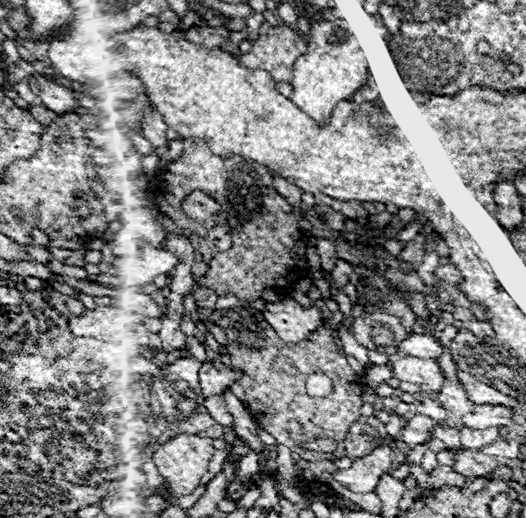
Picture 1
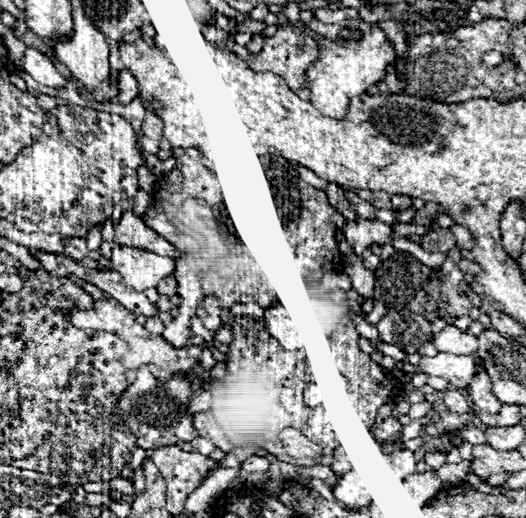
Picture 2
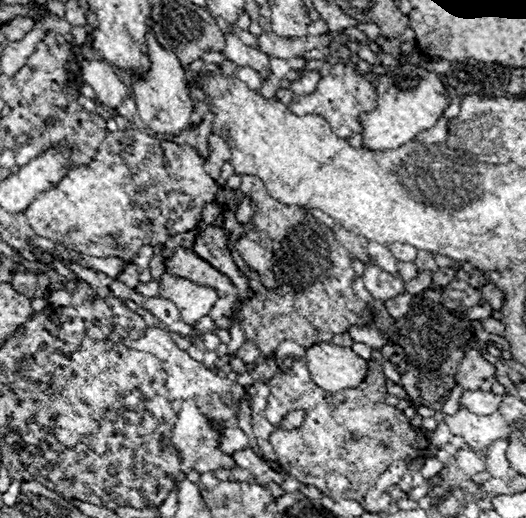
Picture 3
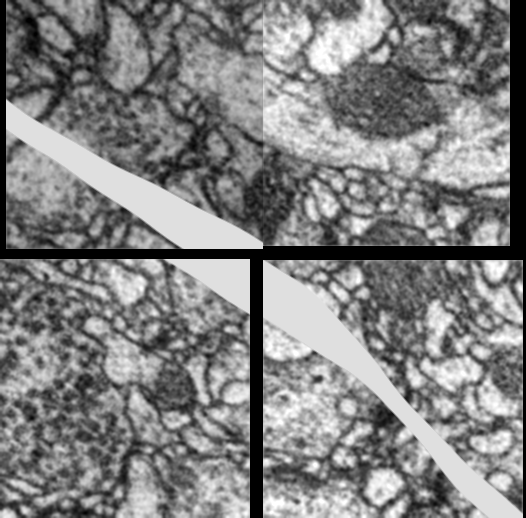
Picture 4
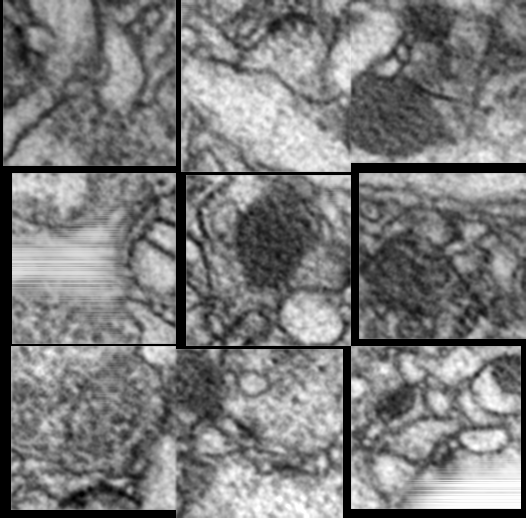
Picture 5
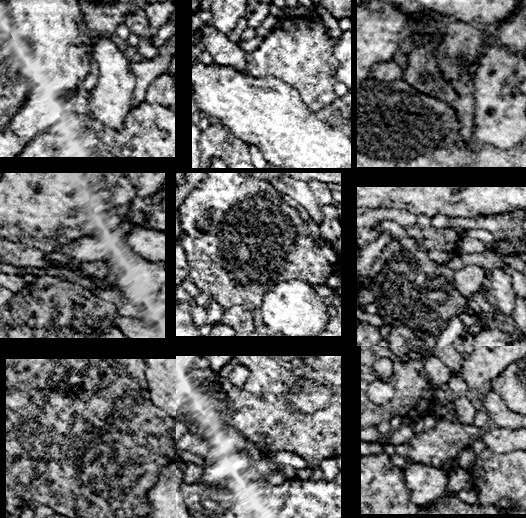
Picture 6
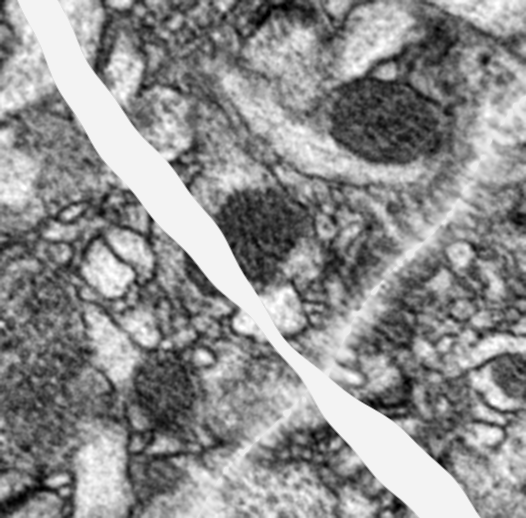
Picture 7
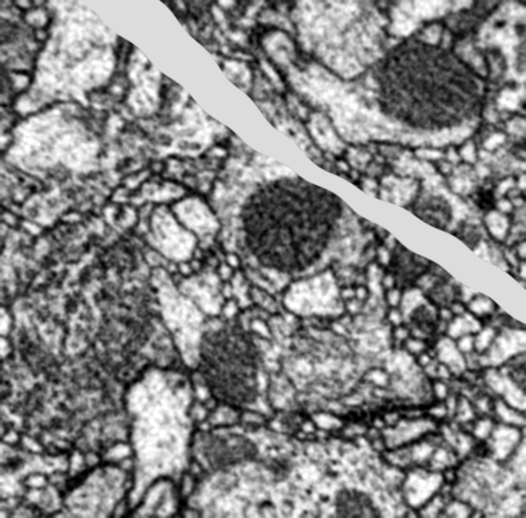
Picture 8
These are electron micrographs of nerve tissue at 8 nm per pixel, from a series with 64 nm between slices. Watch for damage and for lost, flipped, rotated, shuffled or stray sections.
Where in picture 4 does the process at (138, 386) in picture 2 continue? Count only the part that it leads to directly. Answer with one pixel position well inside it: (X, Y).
(145, 417)

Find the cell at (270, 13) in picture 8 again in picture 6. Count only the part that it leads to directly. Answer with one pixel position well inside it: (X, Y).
(226, 54)

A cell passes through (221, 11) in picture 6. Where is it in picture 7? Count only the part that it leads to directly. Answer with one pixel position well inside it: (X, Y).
(224, 3)

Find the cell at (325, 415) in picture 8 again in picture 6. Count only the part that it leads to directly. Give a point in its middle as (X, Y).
(284, 458)

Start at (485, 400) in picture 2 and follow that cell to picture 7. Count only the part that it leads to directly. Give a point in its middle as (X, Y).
(480, 411)

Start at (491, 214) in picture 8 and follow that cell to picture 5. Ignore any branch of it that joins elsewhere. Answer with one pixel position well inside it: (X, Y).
(466, 264)

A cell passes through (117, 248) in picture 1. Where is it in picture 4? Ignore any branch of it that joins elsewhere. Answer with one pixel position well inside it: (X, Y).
(148, 244)

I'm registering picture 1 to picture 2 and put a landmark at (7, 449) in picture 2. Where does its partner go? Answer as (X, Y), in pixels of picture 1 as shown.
(12, 456)

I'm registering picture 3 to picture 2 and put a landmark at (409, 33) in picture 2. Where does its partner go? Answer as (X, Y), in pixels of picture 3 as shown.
(456, 89)

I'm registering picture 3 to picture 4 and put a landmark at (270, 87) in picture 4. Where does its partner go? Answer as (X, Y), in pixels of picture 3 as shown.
(330, 152)

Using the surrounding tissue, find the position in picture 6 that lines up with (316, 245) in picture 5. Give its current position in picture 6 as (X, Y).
(296, 239)

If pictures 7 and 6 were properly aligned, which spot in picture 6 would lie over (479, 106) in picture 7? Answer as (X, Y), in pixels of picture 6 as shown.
(476, 98)

